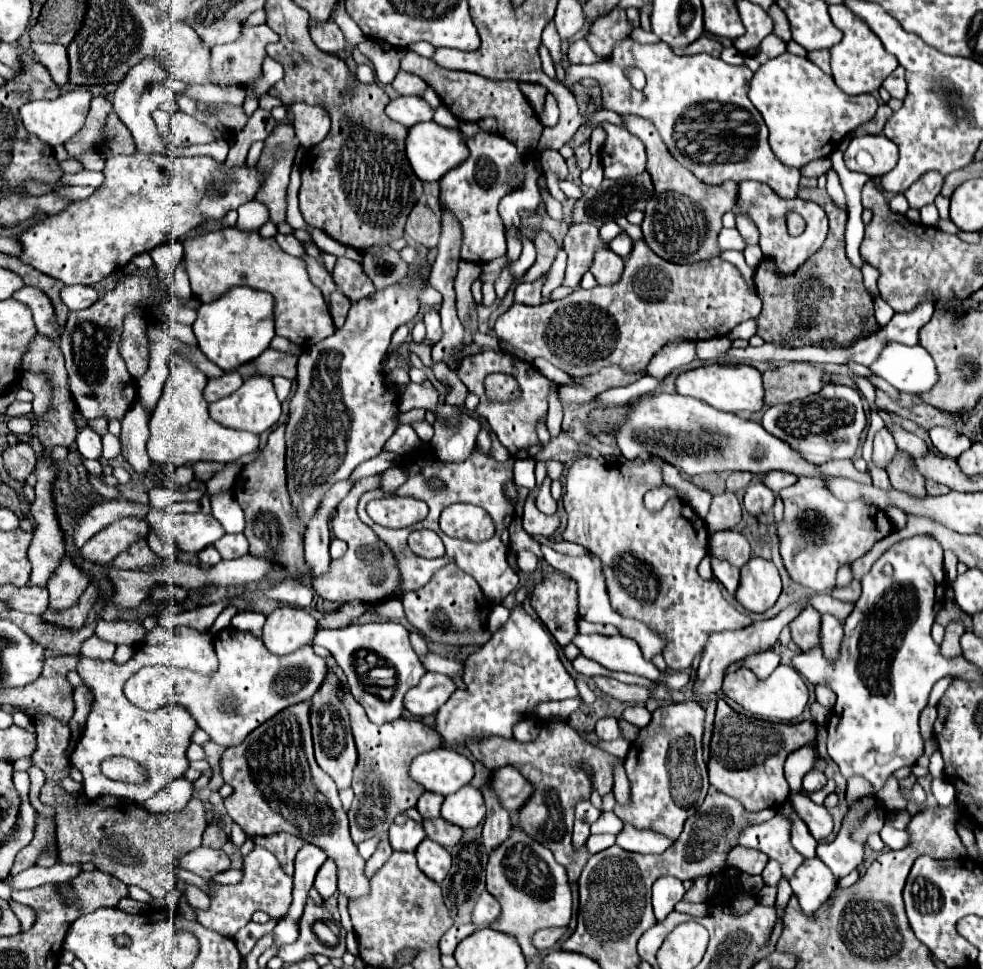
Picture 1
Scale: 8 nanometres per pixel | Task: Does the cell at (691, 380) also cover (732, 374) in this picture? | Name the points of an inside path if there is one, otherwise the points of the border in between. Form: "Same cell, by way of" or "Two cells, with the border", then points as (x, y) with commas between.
Same cell, by way of (712, 378)

